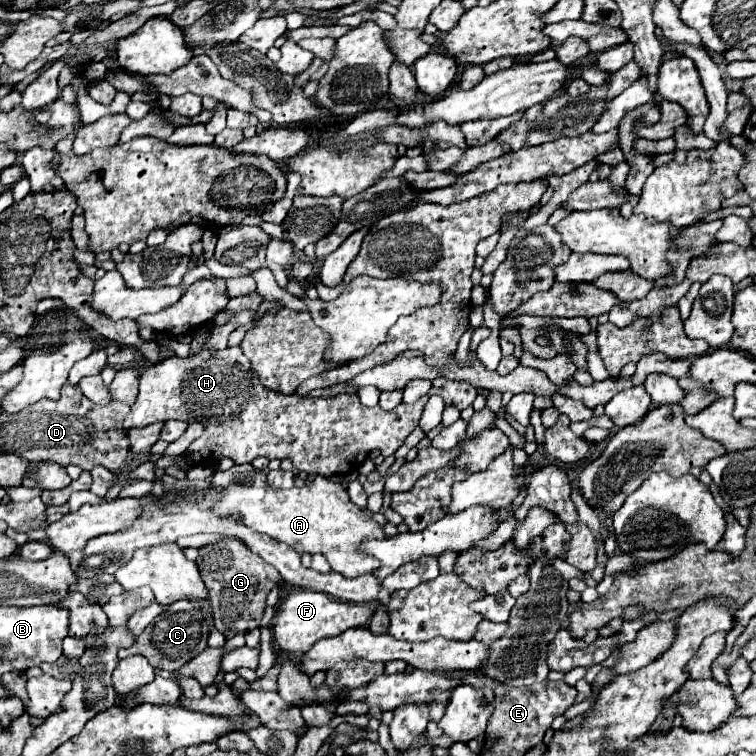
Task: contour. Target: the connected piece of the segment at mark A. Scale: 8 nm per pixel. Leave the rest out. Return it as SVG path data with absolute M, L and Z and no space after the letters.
M233 465L227 471L215 471L211 481L221 491L221 501L213 505L215 513L227 515L231 511L239 511L241 521L249 529L287 543L299 555L325 555L331 569L347 579L373 573L373 569L377 569L377 559L361 553L359 547L367 539L385 539L385 531L369 515L369 511L351 503L341 483L333 483L327 477L315 477L311 485L301 489L273 489L267 483L265 471L251 465Z

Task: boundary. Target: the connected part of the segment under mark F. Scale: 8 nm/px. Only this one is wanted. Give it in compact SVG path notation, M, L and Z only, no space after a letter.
M297 589L279 603L277 615L273 619L273 641L277 641L281 651L307 653L311 649L311 645L323 637L335 637L347 629L365 627L373 615L373 611L375 611L373 603L357 605L357 603L331 599L319 591Z

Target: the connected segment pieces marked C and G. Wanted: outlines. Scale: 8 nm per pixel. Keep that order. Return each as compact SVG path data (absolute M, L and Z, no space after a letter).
M177 601L171 607L167 607L167 611L163 611L161 615L155 617L155 631L153 631L153 625L149 625L135 639L135 643L131 647L119 649L119 657L123 659L123 657L131 657L131 655L143 655L155 669L175 671L207 647L207 637L209 637L207 619L205 619L203 611L199 609L199 605L195 605L191 601Z
M219 539L217 543L207 543L199 549L197 567L201 579L209 589L209 605L213 609L215 627L225 635L233 637L237 633L247 633L261 625L265 611L265 599L269 591L277 585L279 573L273 565L265 563L259 555L251 553L239 539Z

